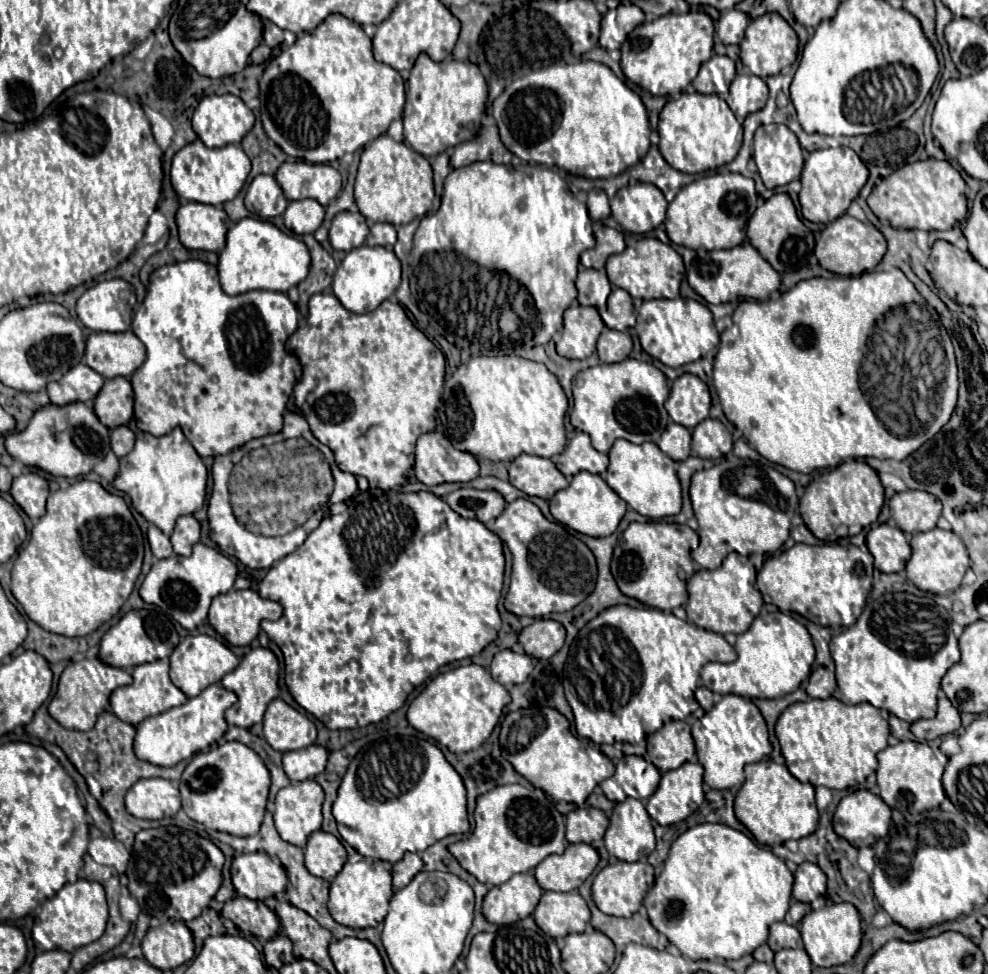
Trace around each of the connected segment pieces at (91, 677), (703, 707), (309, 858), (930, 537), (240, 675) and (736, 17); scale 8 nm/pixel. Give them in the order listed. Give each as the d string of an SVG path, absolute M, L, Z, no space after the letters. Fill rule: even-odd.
M80 660L80 662L70 662L58 682L58 690L48 706L50 716L60 722L68 730L90 730L96 724L96 718L108 710L108 698L114 688L132 684L132 676L126 670L108 666L100 660Z
M700 686L700 688L696 690L696 700L700 705L699 711L703 712L703 714L714 706L714 694L712 694L708 688L704 688L704 686Z
M322 830L312 832L304 848L304 864L312 876L334 878L346 862L346 850L342 842Z
M936 525L936 528L928 532L914 534L910 546L912 546L912 556L906 564L906 574L916 588L932 594L946 594L946 592L954 592L962 584L962 578L970 566L970 558L960 536Z
M260 646L252 648L242 658L238 668L234 668L232 672L228 672L222 678L222 686L232 690L238 696L238 702L226 710L228 724L240 726L240 728L250 728L252 724L262 722L268 702L278 698L278 660L276 660L276 656L268 648L260 648Z
M730 10L720 16L716 24L716 34L722 44L740 44L750 18L740 10Z

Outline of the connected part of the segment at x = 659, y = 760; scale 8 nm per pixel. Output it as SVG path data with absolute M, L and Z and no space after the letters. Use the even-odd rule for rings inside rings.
M670 720L658 732L648 736L648 756L660 772L680 768L695 755L691 727L684 720Z

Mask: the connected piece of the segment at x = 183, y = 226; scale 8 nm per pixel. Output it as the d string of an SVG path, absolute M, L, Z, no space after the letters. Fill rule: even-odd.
M186 202L176 212L176 224L180 242L188 250L206 250L218 254L224 250L224 236L230 228L230 220L222 208Z

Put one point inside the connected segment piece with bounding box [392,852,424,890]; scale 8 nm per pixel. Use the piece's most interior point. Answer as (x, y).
(403, 871)

